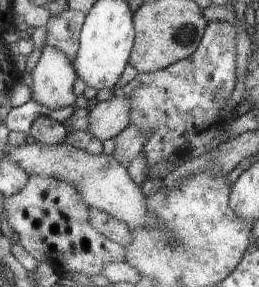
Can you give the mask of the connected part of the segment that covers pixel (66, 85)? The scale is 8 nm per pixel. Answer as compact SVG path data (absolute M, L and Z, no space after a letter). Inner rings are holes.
M46 44L31 72L31 99L55 109L75 104L77 97L73 93L73 84L77 75L72 65L64 52Z

